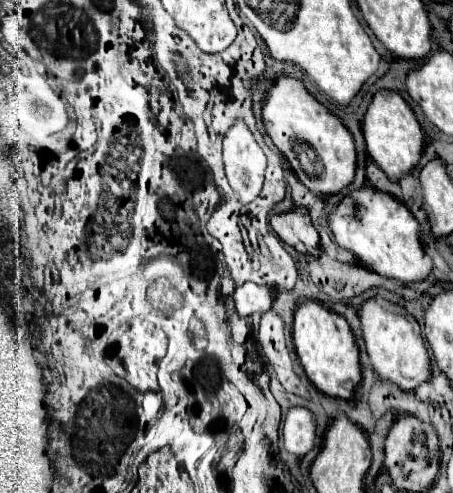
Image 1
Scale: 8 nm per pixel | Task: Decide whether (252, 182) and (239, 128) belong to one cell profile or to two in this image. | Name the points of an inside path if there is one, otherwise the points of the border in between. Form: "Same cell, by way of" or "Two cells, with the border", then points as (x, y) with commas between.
Same cell, by way of (253, 178), (234, 157)

